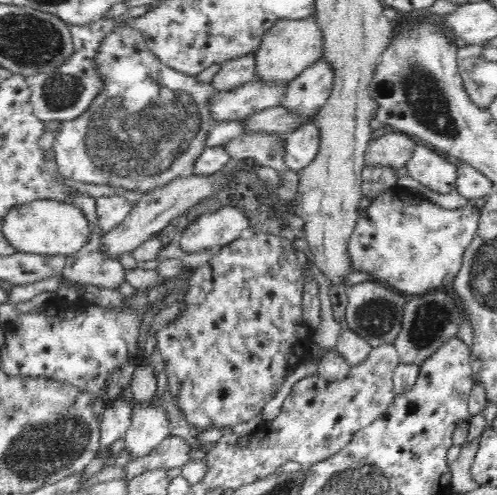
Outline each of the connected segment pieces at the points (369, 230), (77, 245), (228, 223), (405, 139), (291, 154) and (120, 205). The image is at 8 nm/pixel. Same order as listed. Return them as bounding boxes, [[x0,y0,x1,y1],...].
[[346,185,481,297],[1,199,92,257],[179,206,250,254],[364,129,415,170],[283,123,319,172],[95,195,132,232]]

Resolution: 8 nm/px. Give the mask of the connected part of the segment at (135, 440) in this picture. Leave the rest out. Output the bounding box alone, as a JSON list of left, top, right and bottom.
[124,402,171,459]

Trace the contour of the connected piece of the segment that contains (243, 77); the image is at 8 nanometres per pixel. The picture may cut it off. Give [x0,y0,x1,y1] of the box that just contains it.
[209,55,256,91]

